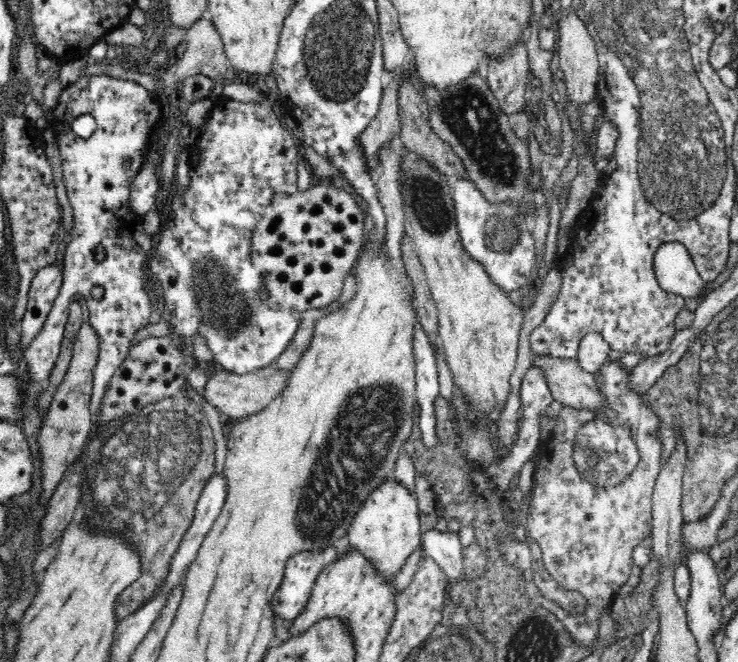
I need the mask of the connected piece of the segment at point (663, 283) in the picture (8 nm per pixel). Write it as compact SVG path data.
M664 243L653 256L654 276L660 289L685 298L702 296L706 282L682 243Z

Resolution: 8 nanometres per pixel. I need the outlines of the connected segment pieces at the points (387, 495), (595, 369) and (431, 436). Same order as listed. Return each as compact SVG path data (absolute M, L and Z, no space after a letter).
M386 479L364 500L352 519L347 530L349 544L372 563L384 580L390 580L422 541L418 514L417 498L410 489L395 479Z
M590 332L579 344L579 366L592 375L598 374L610 352L608 342L600 334Z
M419 320L414 324L414 340L412 348L416 355L416 392L420 404L418 426L422 430L422 441L428 449L438 442L436 434L435 398L439 396L439 375L435 350L430 344L429 335L422 329Z

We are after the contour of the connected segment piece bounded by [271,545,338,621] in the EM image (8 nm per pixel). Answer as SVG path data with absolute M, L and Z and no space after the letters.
M334 545L323 550L302 551L291 556L285 564L284 579L272 596L274 616L293 621L304 612L312 589L322 570L338 557Z

